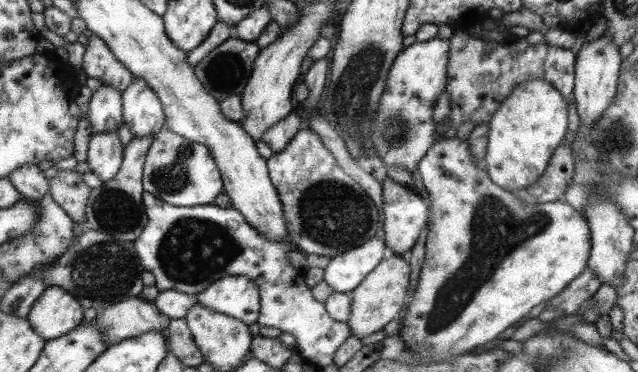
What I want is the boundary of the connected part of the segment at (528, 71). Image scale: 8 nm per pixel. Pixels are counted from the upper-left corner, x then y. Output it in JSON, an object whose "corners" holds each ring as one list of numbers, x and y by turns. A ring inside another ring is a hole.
{"corners":[[468,30,463,33,454,33,449,41,451,49,447,74,450,79,447,81,447,92,450,93,452,131,465,121,473,121,476,126,483,123,488,124,511,93,520,84,533,79,550,81,568,101,573,97,573,92,575,91,576,50,552,47,543,42,537,45,529,45,526,37,522,37,517,43,512,43,511,39,503,43,494,42,479,37,474,38,469,35]]}

